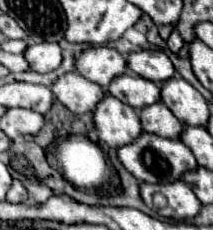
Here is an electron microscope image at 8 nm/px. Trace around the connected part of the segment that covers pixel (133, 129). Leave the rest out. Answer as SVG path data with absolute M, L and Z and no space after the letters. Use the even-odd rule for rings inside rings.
M105 94L103 100L95 106L93 122L99 140L109 144L111 148L119 148L127 142L133 142L143 132L135 108L123 104L111 94Z

